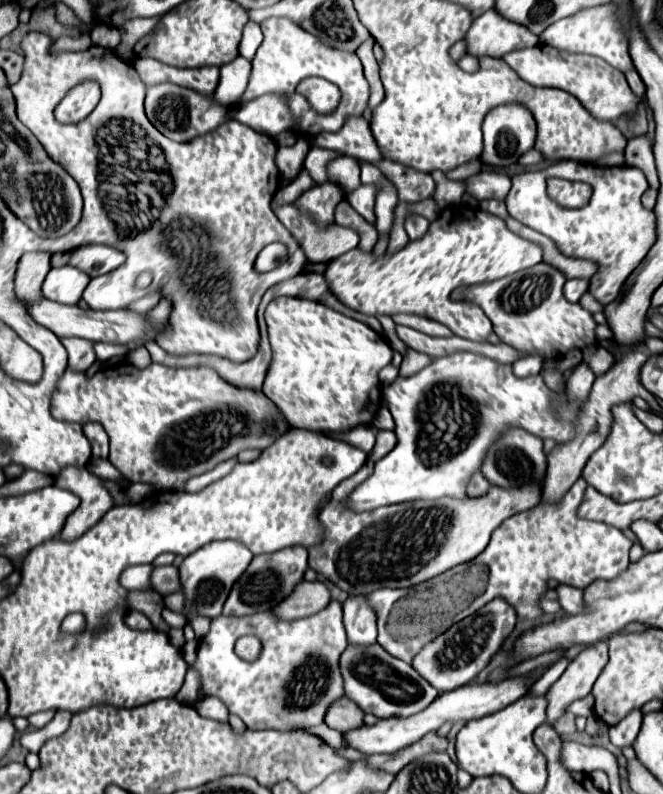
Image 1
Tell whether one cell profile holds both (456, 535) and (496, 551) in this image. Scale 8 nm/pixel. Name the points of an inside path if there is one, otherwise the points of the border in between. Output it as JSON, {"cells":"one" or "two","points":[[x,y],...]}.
{"cells":"two","points":[[428,582],[430,579],[449,571],[452,567],[457,567],[478,557],[488,546],[492,533],[506,519],[531,509]]}

